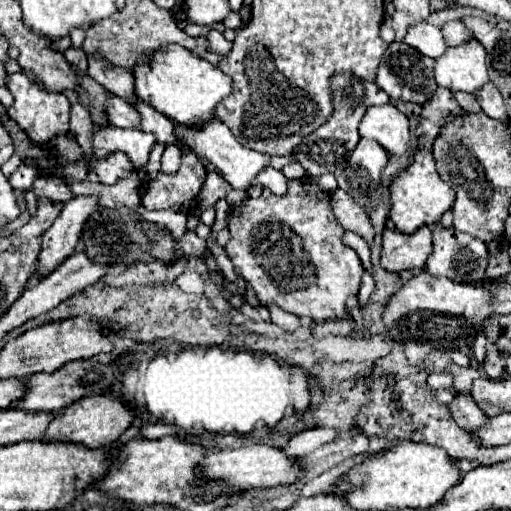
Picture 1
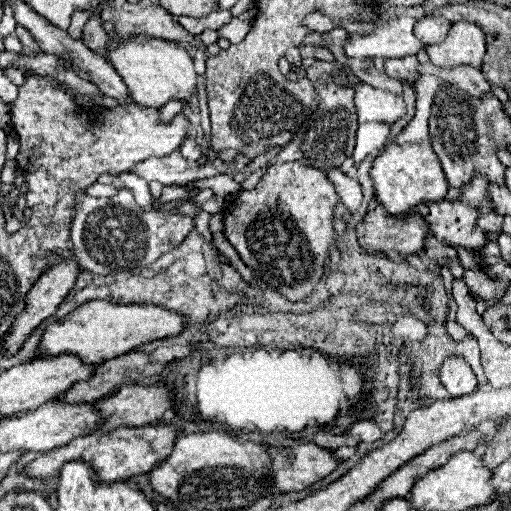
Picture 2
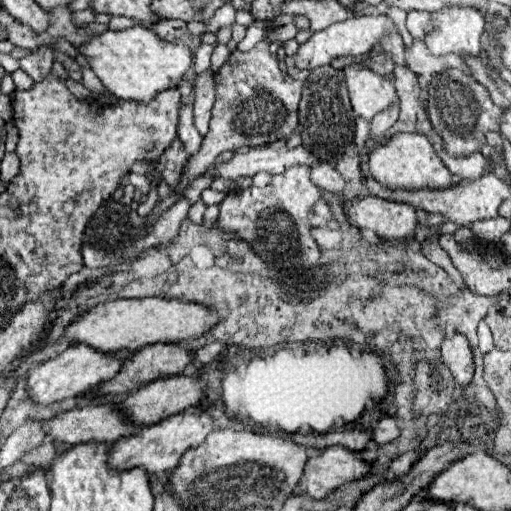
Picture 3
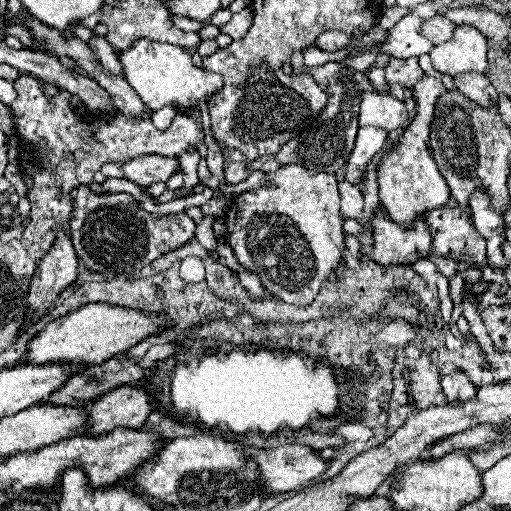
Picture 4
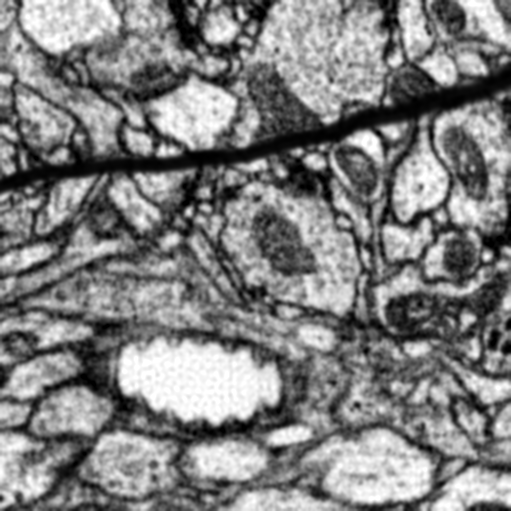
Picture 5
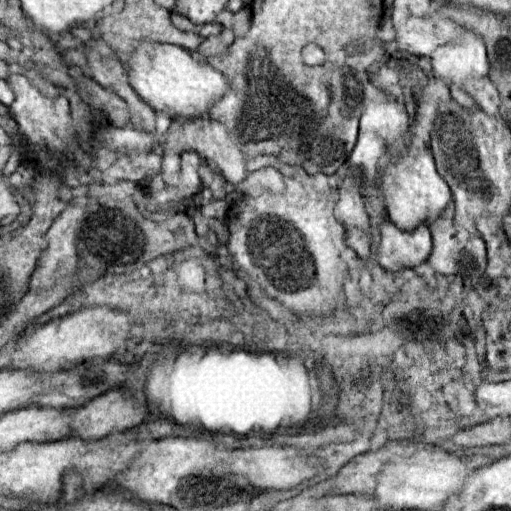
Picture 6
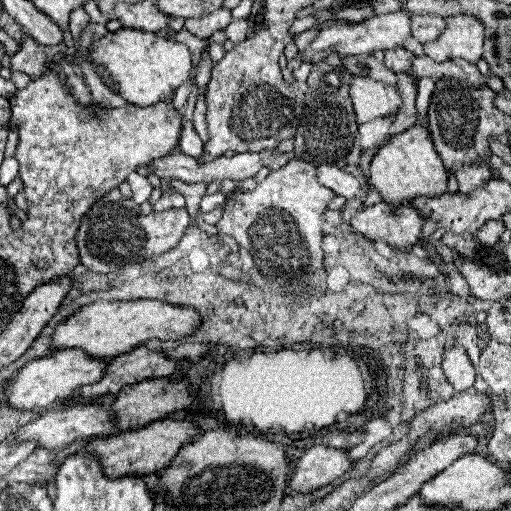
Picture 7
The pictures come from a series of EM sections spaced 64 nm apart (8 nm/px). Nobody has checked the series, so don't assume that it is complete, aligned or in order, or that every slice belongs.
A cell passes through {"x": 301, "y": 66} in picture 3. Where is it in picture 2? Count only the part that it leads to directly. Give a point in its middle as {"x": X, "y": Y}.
{"x": 392, "y": 38}

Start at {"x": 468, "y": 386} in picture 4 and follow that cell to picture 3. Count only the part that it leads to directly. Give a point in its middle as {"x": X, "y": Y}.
{"x": 457, "y": 352}

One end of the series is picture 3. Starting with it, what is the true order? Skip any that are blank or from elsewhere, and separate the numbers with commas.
3, 7, 2, 4, 6, 1, 5

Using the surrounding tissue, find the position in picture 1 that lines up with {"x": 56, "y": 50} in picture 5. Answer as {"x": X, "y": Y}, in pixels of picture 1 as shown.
{"x": 53, "y": 39}

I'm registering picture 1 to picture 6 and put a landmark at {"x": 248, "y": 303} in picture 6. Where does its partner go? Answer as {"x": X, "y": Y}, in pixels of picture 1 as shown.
{"x": 248, "y": 303}

